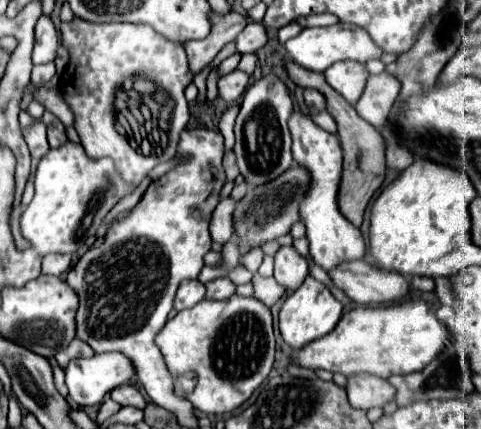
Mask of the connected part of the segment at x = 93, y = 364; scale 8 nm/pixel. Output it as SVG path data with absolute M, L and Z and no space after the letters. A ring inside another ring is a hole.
M108 351L108 353L96 353L90 359L74 359L66 367L66 385L70 389L70 399L80 405L98 405L112 389L116 389L122 383L128 383L136 375L136 369L132 361L120 353L120 351Z

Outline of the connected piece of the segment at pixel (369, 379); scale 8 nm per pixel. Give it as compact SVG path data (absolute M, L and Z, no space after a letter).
M372 375L350 377L346 391L348 391L350 405L362 411L368 411L372 407L384 407L396 397L396 389L386 379L372 377Z

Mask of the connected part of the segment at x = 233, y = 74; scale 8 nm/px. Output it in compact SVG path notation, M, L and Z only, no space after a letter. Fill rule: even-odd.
M234 69L228 75L222 75L220 81L218 81L220 97L226 99L226 101L236 101L246 91L248 79L250 79L250 75L240 71L240 69Z

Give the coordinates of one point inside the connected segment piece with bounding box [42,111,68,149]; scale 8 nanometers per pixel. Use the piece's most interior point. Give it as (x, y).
(56, 136)

